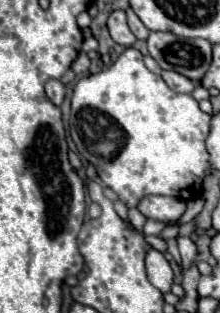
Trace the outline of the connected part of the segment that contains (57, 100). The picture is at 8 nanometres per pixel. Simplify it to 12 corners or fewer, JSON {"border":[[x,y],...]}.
{"border":[[51,79],[45,93],[55,105],[63,103],[65,87]]}

